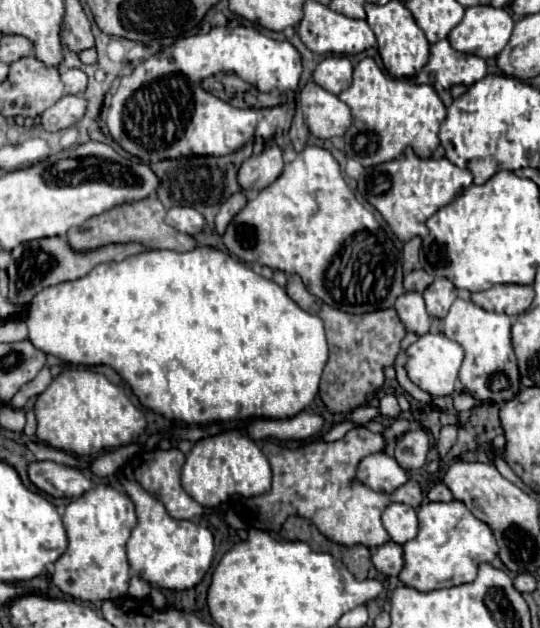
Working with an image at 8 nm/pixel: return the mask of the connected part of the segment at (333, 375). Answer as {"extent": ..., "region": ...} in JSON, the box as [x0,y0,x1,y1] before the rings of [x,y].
{"extent":[288,275,406,413],"region":[[[298,275],[288,277],[288,295],[308,313],[318,315],[324,321],[326,339],[330,345],[330,359],[324,367],[320,381],[320,399],[330,413],[348,413],[366,403],[366,395],[374,393],[384,383],[384,367],[394,365],[400,351],[400,341],[406,329],[396,313],[396,309],[382,309],[364,315],[348,315],[330,305],[324,305],[318,297],[312,297]]]}

